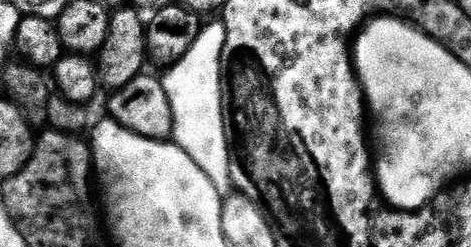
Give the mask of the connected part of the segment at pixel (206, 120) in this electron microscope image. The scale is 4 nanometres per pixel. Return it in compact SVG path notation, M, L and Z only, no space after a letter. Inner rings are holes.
M217 19L210 25L209 22L202 24L195 43L191 43L191 51L187 51L187 55L183 55L183 59L168 66L163 73L167 99L171 103L171 115L173 116L172 140L180 149L187 151L187 155L191 155L191 159L195 159L195 163L199 163L199 167L203 167L203 171L211 179L225 177L229 173L229 137L231 141L231 133L230 130L229 133L225 130L225 121L227 125L227 93L223 88L224 46L224 20Z

